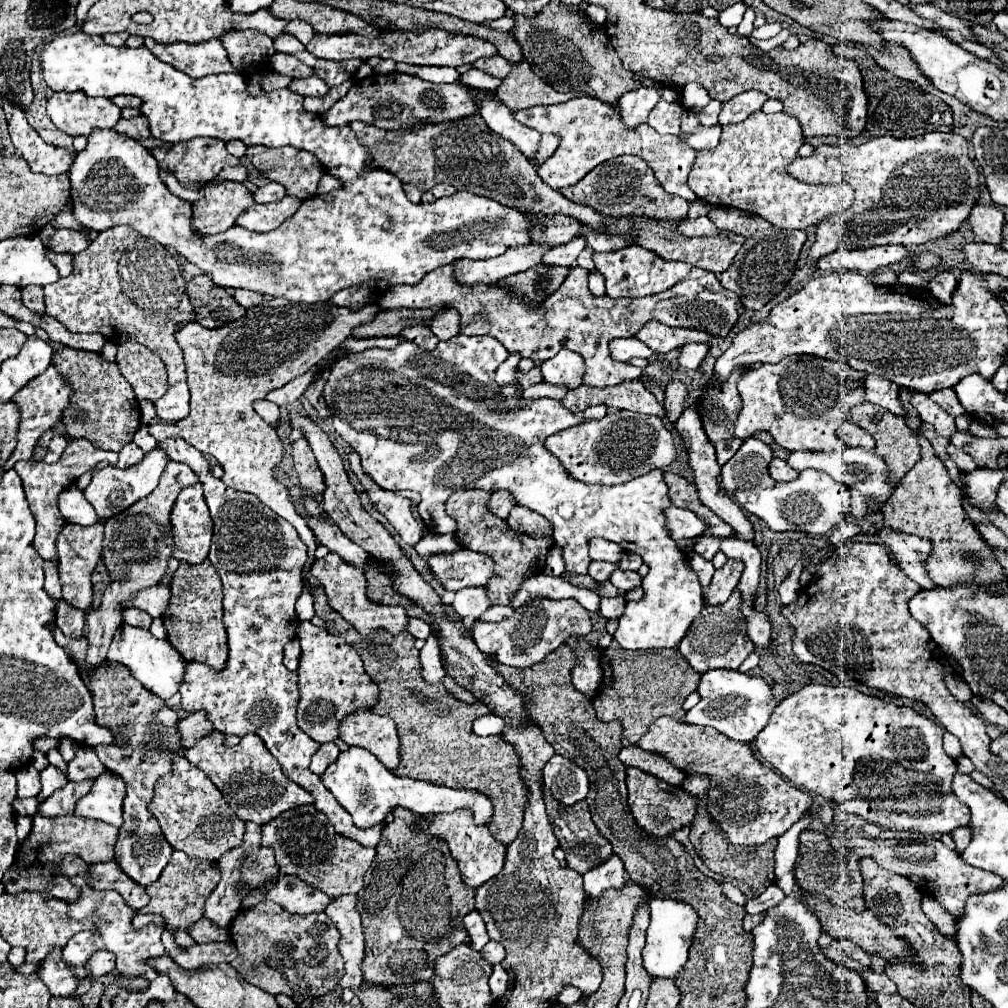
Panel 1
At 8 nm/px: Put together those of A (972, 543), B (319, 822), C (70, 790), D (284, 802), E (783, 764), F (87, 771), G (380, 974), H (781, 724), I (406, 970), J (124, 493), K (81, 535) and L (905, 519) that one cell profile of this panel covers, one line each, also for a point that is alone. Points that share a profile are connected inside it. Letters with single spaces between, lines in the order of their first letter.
A L
B
C
D
E H
F
G I
J
K

